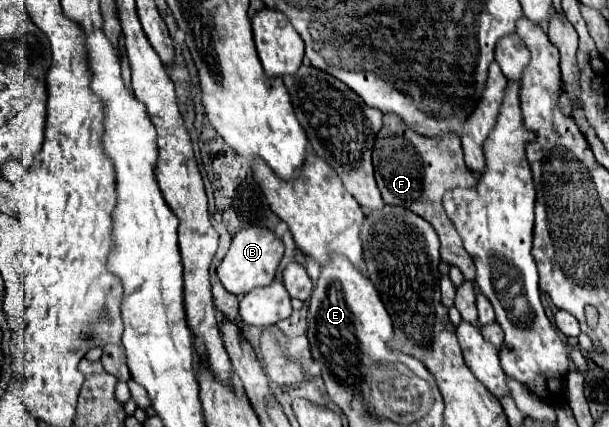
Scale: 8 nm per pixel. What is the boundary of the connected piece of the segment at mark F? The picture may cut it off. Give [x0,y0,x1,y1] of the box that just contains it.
[373,114,477,280]

